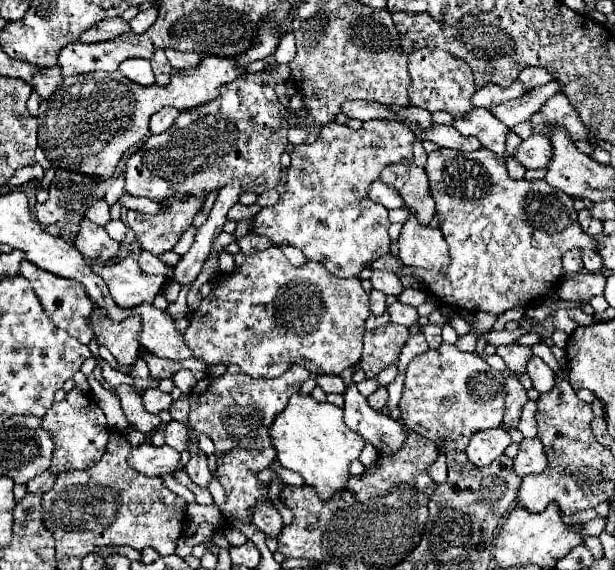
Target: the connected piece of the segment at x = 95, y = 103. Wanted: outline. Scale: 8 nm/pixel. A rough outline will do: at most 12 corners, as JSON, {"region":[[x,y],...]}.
{"region":[[261,21],[249,51],[203,55],[167,87],[119,71],[67,77],[39,107],[55,169],[113,177],[161,107],[213,101],[275,51]]}

